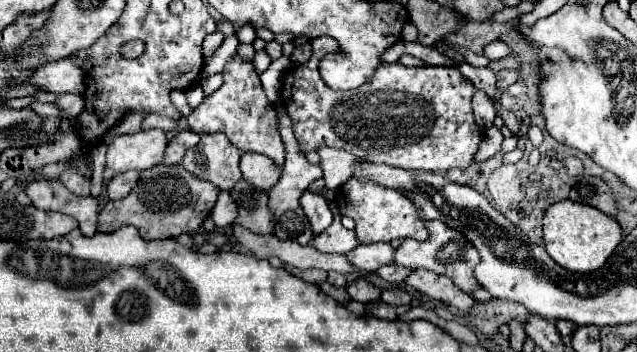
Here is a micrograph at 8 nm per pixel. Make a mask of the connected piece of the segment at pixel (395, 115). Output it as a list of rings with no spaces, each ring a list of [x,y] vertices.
[[[320,36],[312,40],[312,48],[314,56],[306,64],[294,66],[282,86],[284,104],[302,152],[332,146],[366,162],[428,172],[446,172],[450,168],[464,170],[472,164],[484,132],[474,122],[470,106],[476,88],[460,74],[458,66],[408,68],[400,62],[384,62],[362,88],[336,92],[320,78],[318,62],[322,56],[336,52],[338,42]]]

